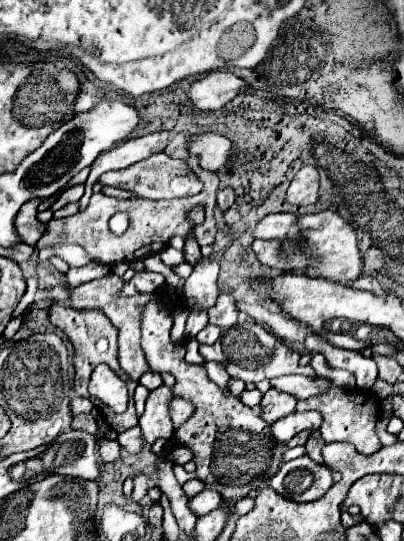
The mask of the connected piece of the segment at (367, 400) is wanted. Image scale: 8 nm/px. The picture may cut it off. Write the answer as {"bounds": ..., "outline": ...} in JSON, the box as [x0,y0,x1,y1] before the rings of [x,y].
{"bounds":[296,387,381,455],"outline":[[[331,387],[327,393],[310,397],[306,400],[299,400],[296,406],[297,411],[309,411],[309,409],[319,409],[323,413],[323,423],[321,423],[321,435],[325,443],[351,443],[359,453],[371,455],[375,453],[381,443],[379,437],[375,435],[375,423],[381,415],[381,403],[373,391],[365,389],[341,389],[341,387]]]}

